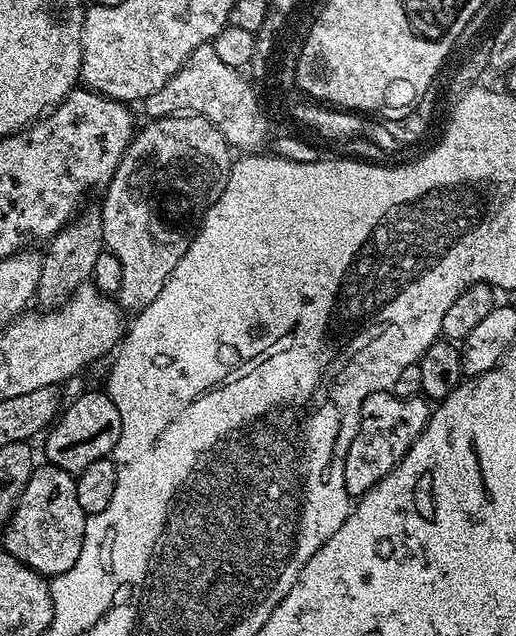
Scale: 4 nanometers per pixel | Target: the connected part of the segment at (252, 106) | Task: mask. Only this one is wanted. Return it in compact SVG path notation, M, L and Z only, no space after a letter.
M214 45L198 46L189 60L185 60L182 68L171 77L169 84L165 84L165 88L143 99L141 109L151 120L170 118L184 112L199 114L219 129L228 146L236 151L243 150L239 152L255 152L263 142L263 122L259 119L259 102L250 84L243 70L229 68L229 64L221 61Z

